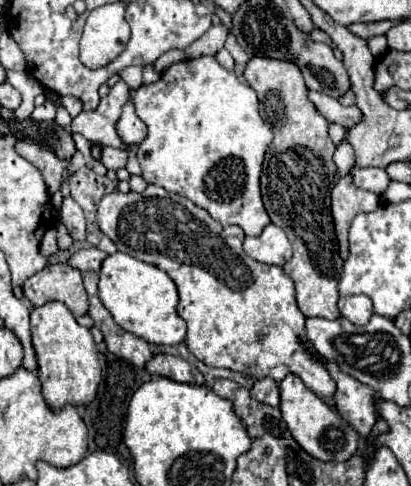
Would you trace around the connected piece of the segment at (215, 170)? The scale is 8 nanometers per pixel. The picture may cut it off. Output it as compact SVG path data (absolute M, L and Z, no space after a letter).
M201 56L173 64L153 84L145 84L131 94L137 116L147 124L149 134L137 148L137 158L147 184L163 186L167 192L189 198L199 208L207 210L219 224L237 224L245 236L259 236L271 222L259 190L261 164L267 146L273 140L273 130L259 114L259 100L249 84L243 84L233 72L219 66L213 56Z

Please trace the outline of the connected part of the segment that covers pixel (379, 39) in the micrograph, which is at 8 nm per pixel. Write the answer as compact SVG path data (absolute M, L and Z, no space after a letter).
M375 36L375 38L367 40L367 44L369 44L369 50L371 50L371 54L373 54L375 58L381 58L381 56L389 50L385 36Z

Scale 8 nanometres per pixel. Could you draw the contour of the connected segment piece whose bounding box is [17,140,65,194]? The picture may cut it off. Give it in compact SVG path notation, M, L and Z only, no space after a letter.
M19 140L17 142L17 152L27 158L31 164L35 164L45 180L45 186L49 190L49 194L55 194L57 190L61 190L63 184L63 170L65 164L49 150L41 150L39 146L27 142L27 140Z

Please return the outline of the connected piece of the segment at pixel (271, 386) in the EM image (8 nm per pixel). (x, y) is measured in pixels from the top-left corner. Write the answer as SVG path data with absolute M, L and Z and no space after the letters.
M261 378L253 384L251 388L251 396L255 396L255 400L269 404L269 406L279 406L279 386L275 380L271 378Z

